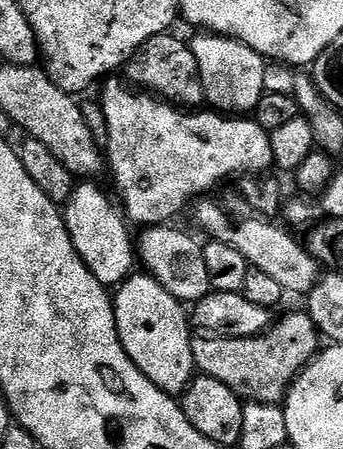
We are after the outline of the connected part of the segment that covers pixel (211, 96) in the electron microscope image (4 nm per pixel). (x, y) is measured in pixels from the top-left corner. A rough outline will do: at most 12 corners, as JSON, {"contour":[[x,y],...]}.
{"contour":[[209,32],[189,43],[207,103],[226,116],[260,104],[267,59]]}

